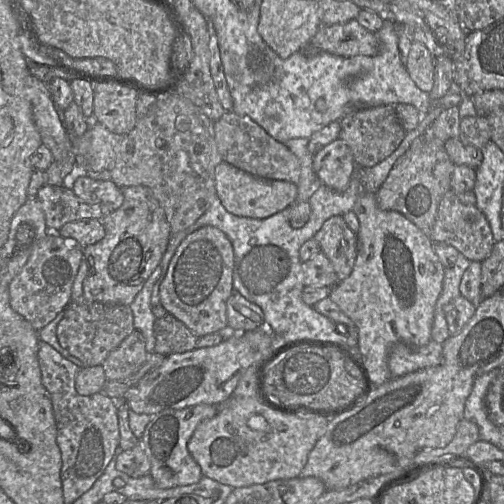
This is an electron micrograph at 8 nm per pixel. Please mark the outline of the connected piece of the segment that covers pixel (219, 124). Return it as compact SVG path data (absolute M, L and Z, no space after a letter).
M226 111L214 122L214 137L223 161L261 179L298 183L301 167L297 156L285 144L271 137L249 116Z

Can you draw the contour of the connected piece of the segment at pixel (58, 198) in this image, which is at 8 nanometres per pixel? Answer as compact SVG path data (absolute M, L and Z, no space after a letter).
M70 183L61 186L45 185L35 198L41 204L50 232L59 232L69 222L81 219L102 220L106 215L99 206L81 200Z

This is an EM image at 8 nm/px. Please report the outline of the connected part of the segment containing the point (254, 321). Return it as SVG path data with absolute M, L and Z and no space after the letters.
M233 288L227 300L228 325L237 332L262 329L266 326L262 309Z

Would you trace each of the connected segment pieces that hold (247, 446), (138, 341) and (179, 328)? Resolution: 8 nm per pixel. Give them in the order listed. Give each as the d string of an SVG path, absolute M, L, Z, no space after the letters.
M252 365L243 373L236 389L234 390L229 400L223 404L218 405L219 406L218 414L211 419L201 422L188 442L188 450L191 456L194 458L194 460L201 467L203 476L209 477L222 484L229 485L232 488L241 488L256 484L265 484L267 482L275 480L292 479L300 477L301 471L303 470L304 466L307 463L309 453L314 448L317 441L325 434L330 419L334 418L329 416L315 416L315 415L300 416L300 415L286 414L276 411L270 406L268 406L262 400L261 396L259 395L259 393L255 388L255 383L256 383L256 365Z
M135 329L102 363L107 380L129 380L144 365L147 353L143 334Z
M171 314L156 318L154 334L156 338L154 352L166 357L194 350L199 339L183 322Z

